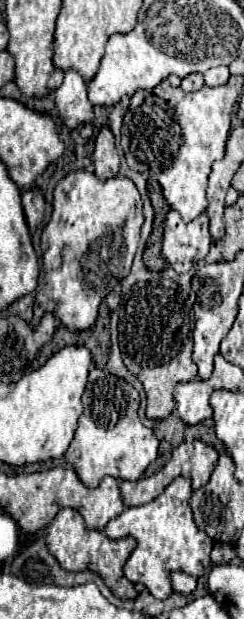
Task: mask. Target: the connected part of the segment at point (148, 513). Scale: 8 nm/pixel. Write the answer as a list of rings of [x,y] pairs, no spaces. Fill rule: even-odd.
[[[179,476],[163,490],[159,498],[145,506],[125,508],[125,512],[113,518],[103,530],[103,534],[111,540],[119,540],[125,536],[133,536],[137,540],[137,548],[123,566],[123,572],[129,582],[143,584],[157,600],[165,600],[173,594],[171,572],[179,570],[201,578],[213,568],[210,552],[214,542],[205,532],[199,532],[199,528],[195,528],[189,505],[192,492],[191,482]]]

